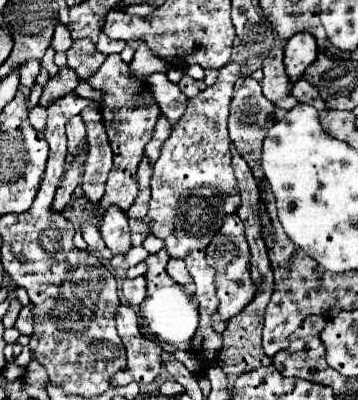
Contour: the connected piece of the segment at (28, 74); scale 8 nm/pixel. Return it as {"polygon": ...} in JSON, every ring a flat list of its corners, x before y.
{"polygon":[[28,60,18,68,18,72,20,72,20,84,26,86,26,88,32,88,34,82,36,82,36,76,40,72,40,62,38,60]]}

